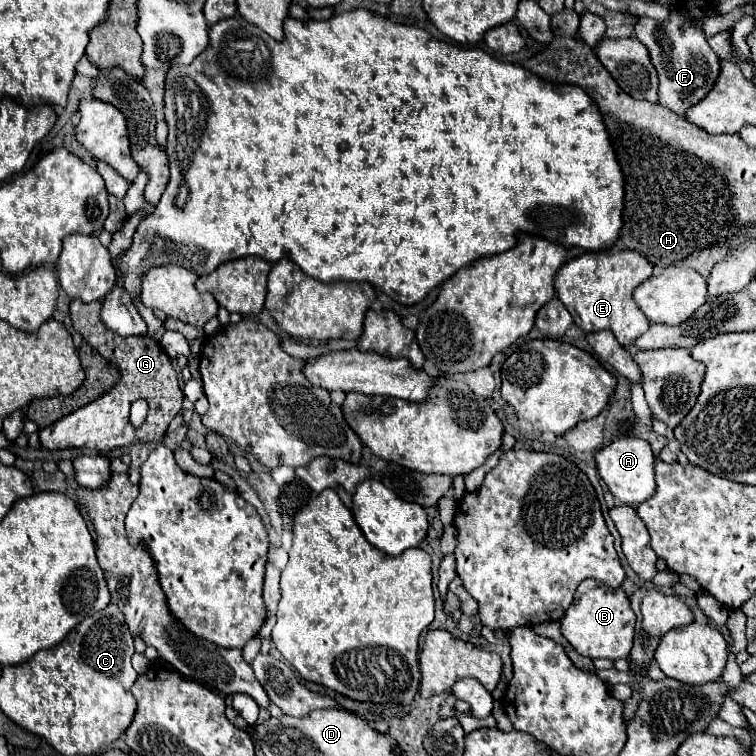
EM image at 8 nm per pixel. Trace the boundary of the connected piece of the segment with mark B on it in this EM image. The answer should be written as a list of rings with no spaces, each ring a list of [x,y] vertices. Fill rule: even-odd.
[[[586,579],[574,595],[574,603],[568,607],[560,619],[562,635],[570,645],[588,659],[626,659],[632,649],[634,635],[634,611],[630,609],[630,599],[622,587],[608,587],[600,581]]]

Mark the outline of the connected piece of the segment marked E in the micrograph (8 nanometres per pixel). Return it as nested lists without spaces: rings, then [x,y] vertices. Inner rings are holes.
[[[612,245],[602,251],[588,251],[580,257],[566,261],[556,273],[558,299],[564,303],[574,323],[584,333],[610,329],[620,345],[628,347],[634,339],[648,331],[650,321],[636,307],[632,291],[652,275],[652,265],[640,253],[632,253],[620,245]]]

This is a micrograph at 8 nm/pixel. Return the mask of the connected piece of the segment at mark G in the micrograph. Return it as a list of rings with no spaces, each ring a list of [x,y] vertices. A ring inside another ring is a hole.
[[[72,301],[70,303],[70,317],[74,329],[84,337],[84,341],[94,347],[104,359],[108,359],[112,365],[116,365],[122,373],[120,383],[112,387],[112,391],[104,393],[90,405],[74,411],[68,417],[62,417],[54,425],[40,431],[40,443],[44,449],[56,451],[56,449],[74,449],[74,447],[88,447],[98,453],[112,451],[116,447],[124,447],[132,443],[134,439],[142,441],[158,441],[164,437],[170,421],[180,413],[182,409],[182,391],[178,385],[178,375],[170,365],[170,357],[166,355],[164,347],[150,337],[128,337],[122,339],[116,333],[110,333],[100,323],[100,303],[82,303]],[[138,399],[146,399],[150,413],[146,417],[146,423],[140,429],[134,429],[128,421],[130,405]]]

